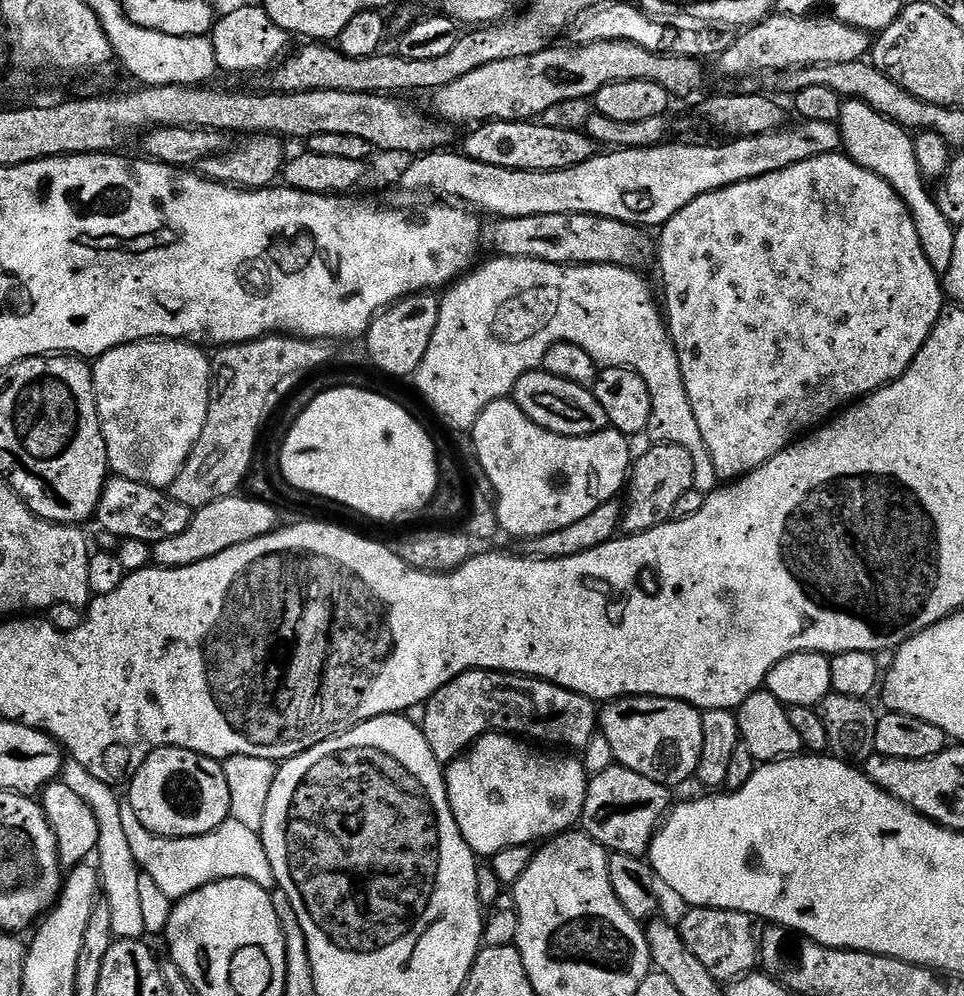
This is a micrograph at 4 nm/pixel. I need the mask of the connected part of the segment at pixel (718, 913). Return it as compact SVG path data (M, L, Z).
M689 907L687 911L688 913L678 920L682 942L686 942L690 954L694 954L694 958L698 958L698 962L702 962L702 966L706 966L706 970L710 970L710 974L714 974L716 980L738 980L749 975L757 967L760 959L760 942L753 917L738 910L721 908Z

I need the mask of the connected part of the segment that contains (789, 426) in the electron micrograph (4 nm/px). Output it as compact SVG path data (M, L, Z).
M844 154L810 158L806 162L786 166L786 170L771 172L762 178L750 178L750 182L738 182L734 186L726 186L722 190L714 190L710 194L702 194L698 198L694 198L694 202L690 202L690 206L682 206L682 210L678 210L678 214L674 214L659 229L658 264L659 260L660 276L664 279L664 300L662 296L662 304L666 309L666 323L672 337L672 345L676 348L678 362L682 366L682 378L686 382L686 394L690 398L690 406L694 410L694 418L698 422L698 430L702 430L704 449L710 454L710 462L714 462L717 477L724 482L739 480L740 477L747 476L754 469L761 468L766 462L770 462L770 458L777 456L781 450L787 448L797 438L803 437L809 430L833 419L845 406L851 405L865 396L872 395L887 384L893 384L899 376L906 374L910 362L914 362L918 350L922 350L926 338L930 338L940 313L946 307L941 273L936 272L934 266L930 266L930 262L926 262L926 254L922 254L922 242L918 242L918 230L914 226L914 218L910 214L906 202L902 202L902 198L894 190L894 186L890 186L890 182L886 182L878 174L856 165L852 159Z

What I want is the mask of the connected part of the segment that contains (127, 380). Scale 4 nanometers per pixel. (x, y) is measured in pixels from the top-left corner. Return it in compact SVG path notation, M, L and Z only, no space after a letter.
M163 338L145 340L138 344L124 344L120 348L111 348L106 355L99 357L91 365L92 381L94 382L94 390L96 391L96 405L98 406L98 414L100 415L100 425L102 426L102 434L106 438L108 466L117 477L130 479L136 483L142 483L148 487L161 490L171 489L174 478L178 478L178 474L182 470L186 458L190 458L190 454L202 434L202 426L206 426L208 403L210 402L210 394L212 393L212 365L209 357L207 355L204 357L196 348L199 347L192 342L165 340Z

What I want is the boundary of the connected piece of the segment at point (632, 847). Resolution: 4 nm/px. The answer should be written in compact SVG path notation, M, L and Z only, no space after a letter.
M613 766L595 773L588 781L588 793L584 803L584 815L582 817L583 831L593 836L609 853L621 852L631 856L643 857L652 847L652 837L656 835L666 813L669 811L669 789L663 784L654 782L642 774L638 774L629 768Z

